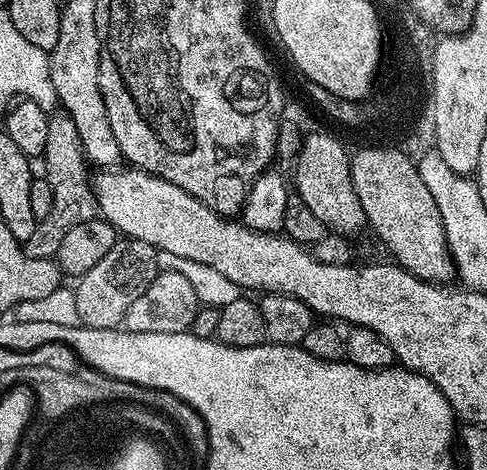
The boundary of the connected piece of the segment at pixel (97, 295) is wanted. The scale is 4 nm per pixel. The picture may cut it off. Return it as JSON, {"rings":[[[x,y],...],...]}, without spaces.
{"rings":[[[133,237],[118,239],[102,260],[94,263],[90,271],[83,273],[75,282],[76,313],[79,324],[89,325],[95,329],[114,329],[123,326],[126,311],[130,303],[150,287],[157,275],[156,254],[158,250],[150,243],[142,243]]]}

